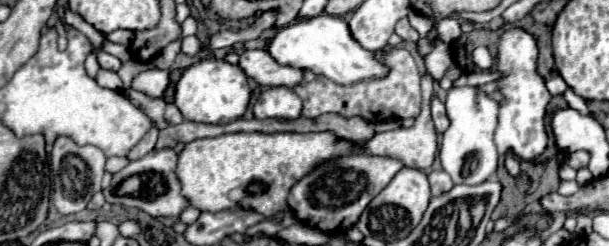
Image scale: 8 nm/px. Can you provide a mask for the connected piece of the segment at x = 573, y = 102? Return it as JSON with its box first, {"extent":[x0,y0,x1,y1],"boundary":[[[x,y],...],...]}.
{"extent":[566,90,592,116],"boundary":[[[566,90],[566,98],[570,98],[570,100],[568,100],[570,108],[578,110],[580,114],[586,114],[586,116],[592,116],[592,112],[590,112],[590,110],[588,110],[588,106],[586,106],[586,100],[584,100],[584,98],[580,98],[578,94],[574,94],[574,90]]]}

